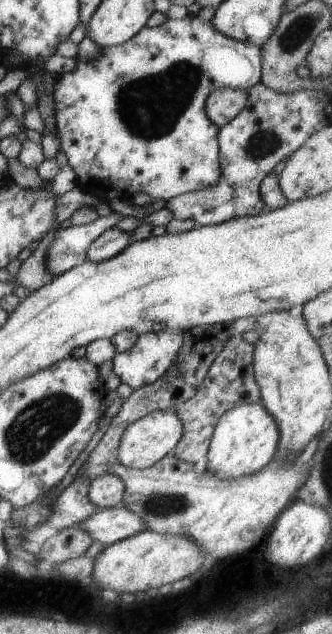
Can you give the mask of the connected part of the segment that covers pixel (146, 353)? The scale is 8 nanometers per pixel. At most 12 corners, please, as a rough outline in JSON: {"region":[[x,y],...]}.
{"region":[[183,331],[137,335],[111,359],[133,389],[161,377],[177,356]]}

